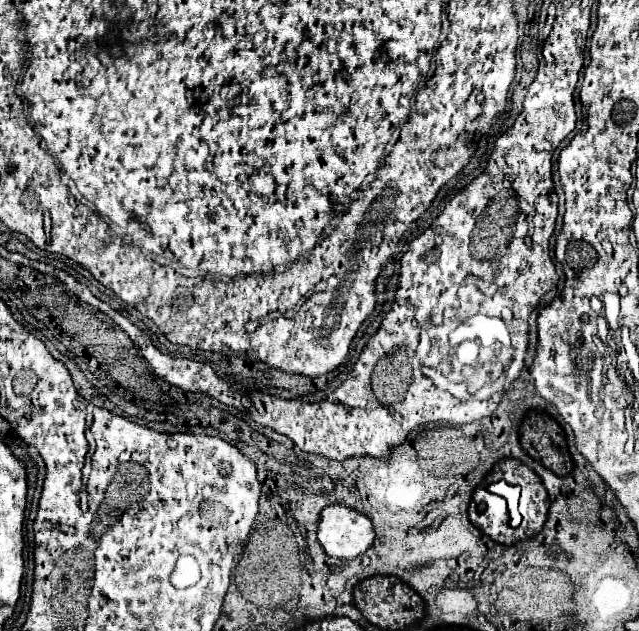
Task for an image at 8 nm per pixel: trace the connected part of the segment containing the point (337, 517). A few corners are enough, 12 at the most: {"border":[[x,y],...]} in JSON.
{"border":[[326,505],[318,541],[326,555],[354,559],[374,541],[372,521]]}

